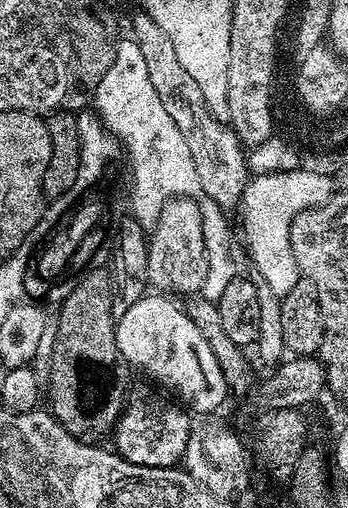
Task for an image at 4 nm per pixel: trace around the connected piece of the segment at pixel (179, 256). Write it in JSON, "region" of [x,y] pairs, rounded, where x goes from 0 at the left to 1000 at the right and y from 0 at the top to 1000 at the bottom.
{"region":[[[509,386],[483,394],[480,404],[463,413],[463,429],[445,441],[422,476],[422,547],[437,569],[468,579],[580,577],[589,539],[601,539],[601,508],[589,492],[589,461],[583,459],[583,431],[572,394],[532,386]]]}

